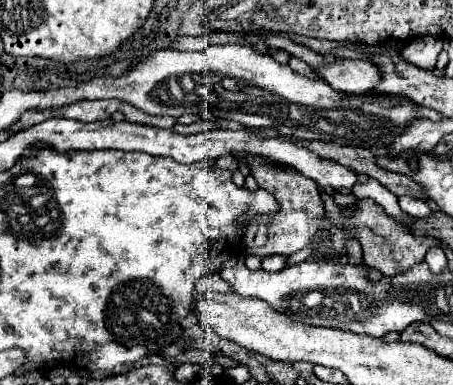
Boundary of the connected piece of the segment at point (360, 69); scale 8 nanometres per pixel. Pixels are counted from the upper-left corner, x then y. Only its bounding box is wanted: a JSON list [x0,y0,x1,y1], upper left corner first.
[313,61,379,93]

